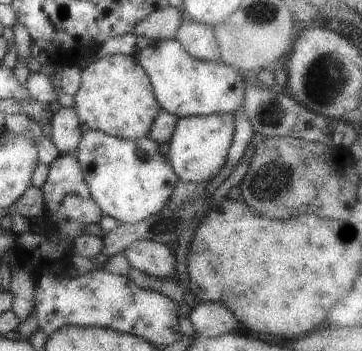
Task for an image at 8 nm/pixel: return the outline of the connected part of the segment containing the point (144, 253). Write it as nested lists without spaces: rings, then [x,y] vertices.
[[[140,241],[135,242],[123,254],[132,268],[148,276],[179,280],[175,267],[176,254],[169,245],[158,244],[154,241]]]

